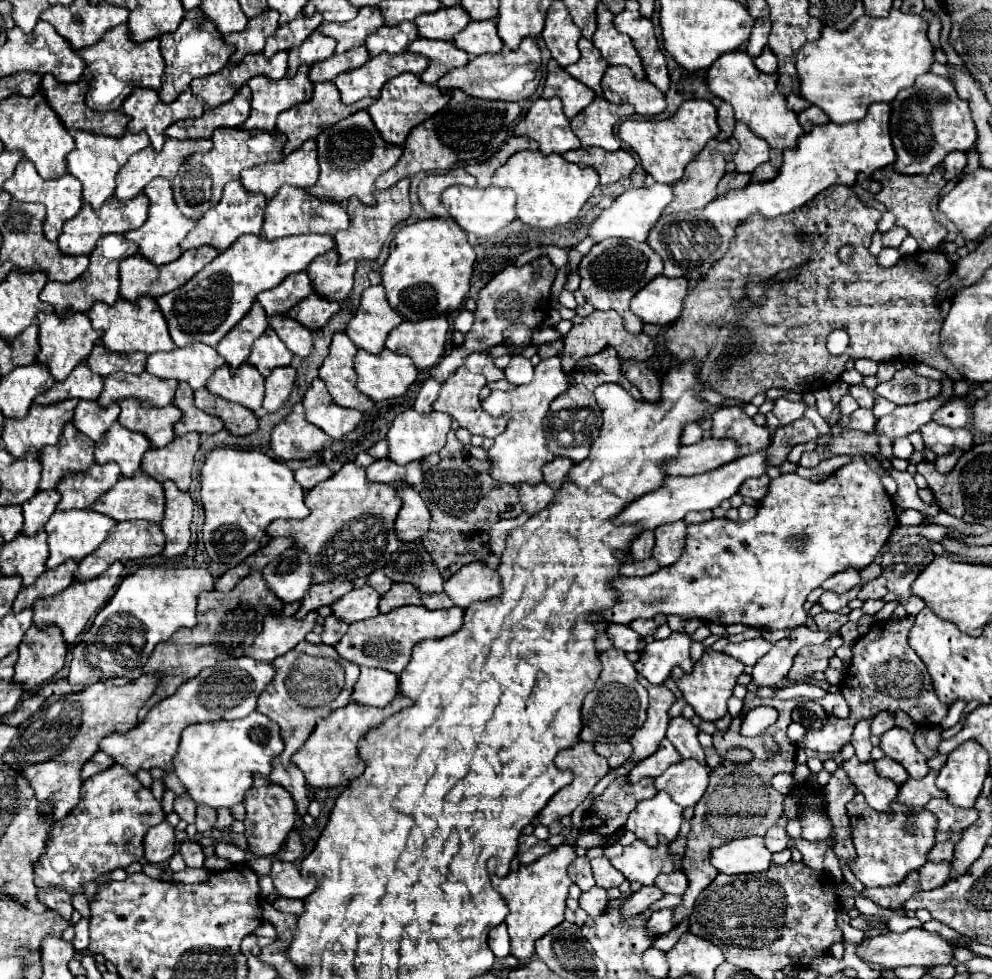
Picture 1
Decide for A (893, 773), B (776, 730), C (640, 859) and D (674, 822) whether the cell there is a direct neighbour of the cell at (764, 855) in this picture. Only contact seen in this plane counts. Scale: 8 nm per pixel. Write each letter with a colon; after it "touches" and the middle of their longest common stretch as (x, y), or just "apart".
A: apart
B: touches (724, 843)
C: apart
D: apart

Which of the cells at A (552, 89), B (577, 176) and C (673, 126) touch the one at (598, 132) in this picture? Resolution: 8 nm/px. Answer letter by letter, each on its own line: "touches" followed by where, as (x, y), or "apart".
A: touches (583, 108)
B: apart
C: touches (627, 118)

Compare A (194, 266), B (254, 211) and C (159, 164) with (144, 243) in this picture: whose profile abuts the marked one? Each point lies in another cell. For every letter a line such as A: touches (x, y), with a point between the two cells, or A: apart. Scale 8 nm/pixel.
A: touches (158, 265)
B: touches (185, 236)
C: touches (154, 179)

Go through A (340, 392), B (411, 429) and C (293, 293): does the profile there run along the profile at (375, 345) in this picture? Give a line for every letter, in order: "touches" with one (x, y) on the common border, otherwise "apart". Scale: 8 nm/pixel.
A: touches (351, 340)
B: apart
C: apart

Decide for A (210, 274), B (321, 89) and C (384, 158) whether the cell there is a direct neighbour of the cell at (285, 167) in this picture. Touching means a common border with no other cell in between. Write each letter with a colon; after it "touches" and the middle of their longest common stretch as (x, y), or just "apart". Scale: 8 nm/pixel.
A: apart
B: touches (299, 147)
C: touches (317, 163)

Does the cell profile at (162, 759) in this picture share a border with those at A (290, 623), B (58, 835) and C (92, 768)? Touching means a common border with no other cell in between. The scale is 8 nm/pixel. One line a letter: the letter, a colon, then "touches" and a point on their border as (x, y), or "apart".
A: touches (257, 659)
B: touches (125, 767)
C: touches (107, 754)

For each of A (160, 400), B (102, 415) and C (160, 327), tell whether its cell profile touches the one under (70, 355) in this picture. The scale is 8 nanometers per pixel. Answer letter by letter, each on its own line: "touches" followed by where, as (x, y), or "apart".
A: apart
B: apart
C: touches (94, 327)

